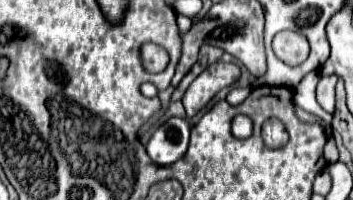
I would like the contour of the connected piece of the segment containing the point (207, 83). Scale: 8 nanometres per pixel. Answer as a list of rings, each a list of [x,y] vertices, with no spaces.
[[[214,62],[210,64],[186,90],[184,94],[184,108],[186,108],[186,116],[192,118],[196,112],[200,112],[210,100],[212,96],[224,88],[224,86],[232,86],[240,76],[240,68],[236,64],[228,64],[228,62]]]

